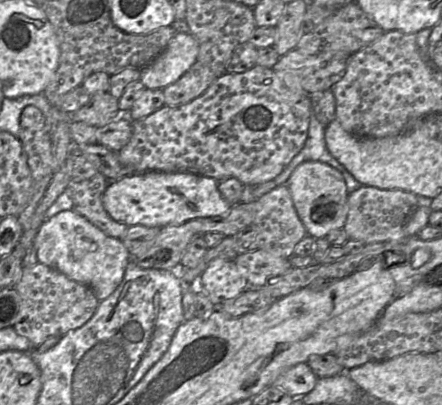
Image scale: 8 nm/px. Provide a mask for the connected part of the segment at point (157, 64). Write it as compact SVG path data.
M190 32L176 33L165 50L151 64L141 69L139 81L147 89L164 89L178 81L197 62L198 53L198 41Z

